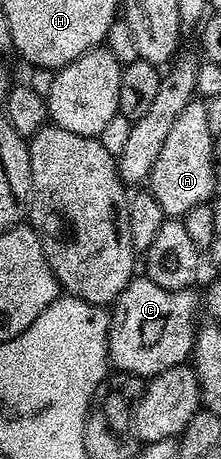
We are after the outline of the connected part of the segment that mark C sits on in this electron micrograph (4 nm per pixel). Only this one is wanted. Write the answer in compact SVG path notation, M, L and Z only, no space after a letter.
M135 276L123 288L123 292L111 306L109 319L109 361L118 371L148 380L155 374L167 372L167 368L180 366L193 353L193 340L199 325L199 298L192 289L168 290L159 288L147 276Z

